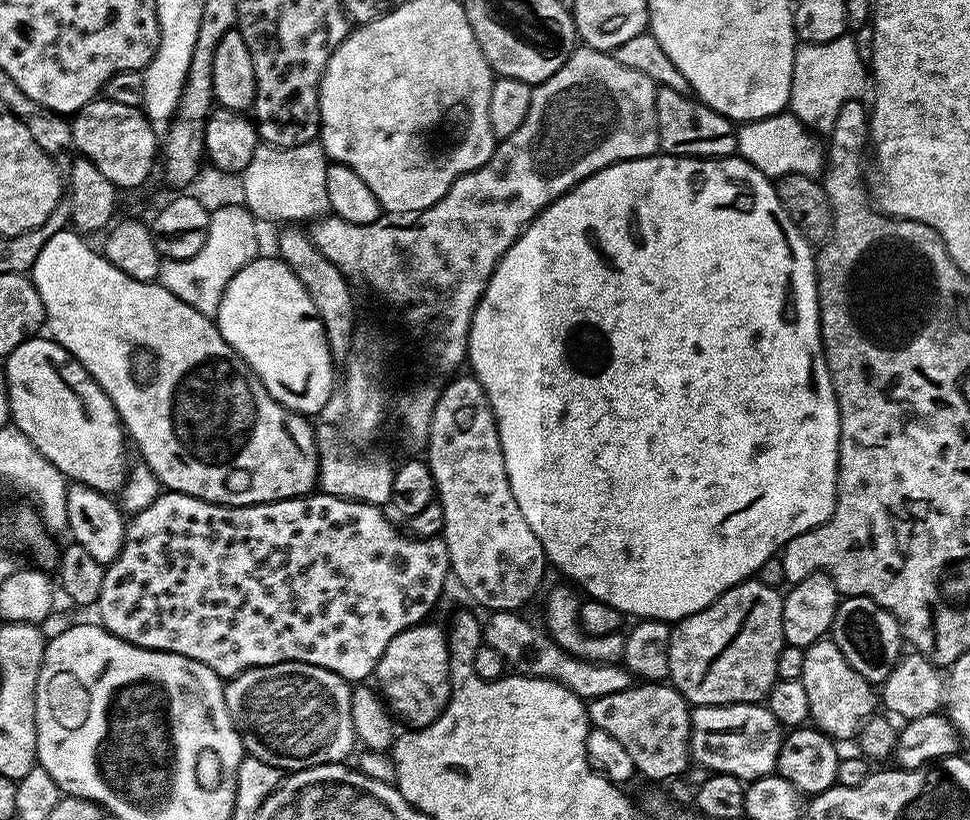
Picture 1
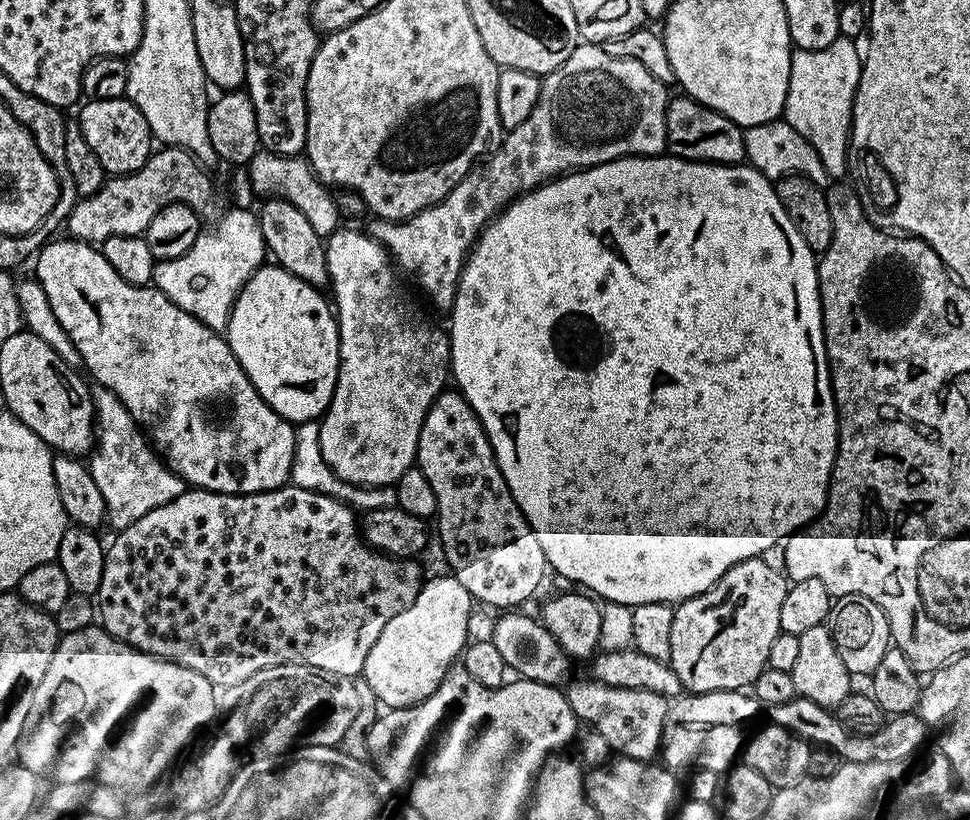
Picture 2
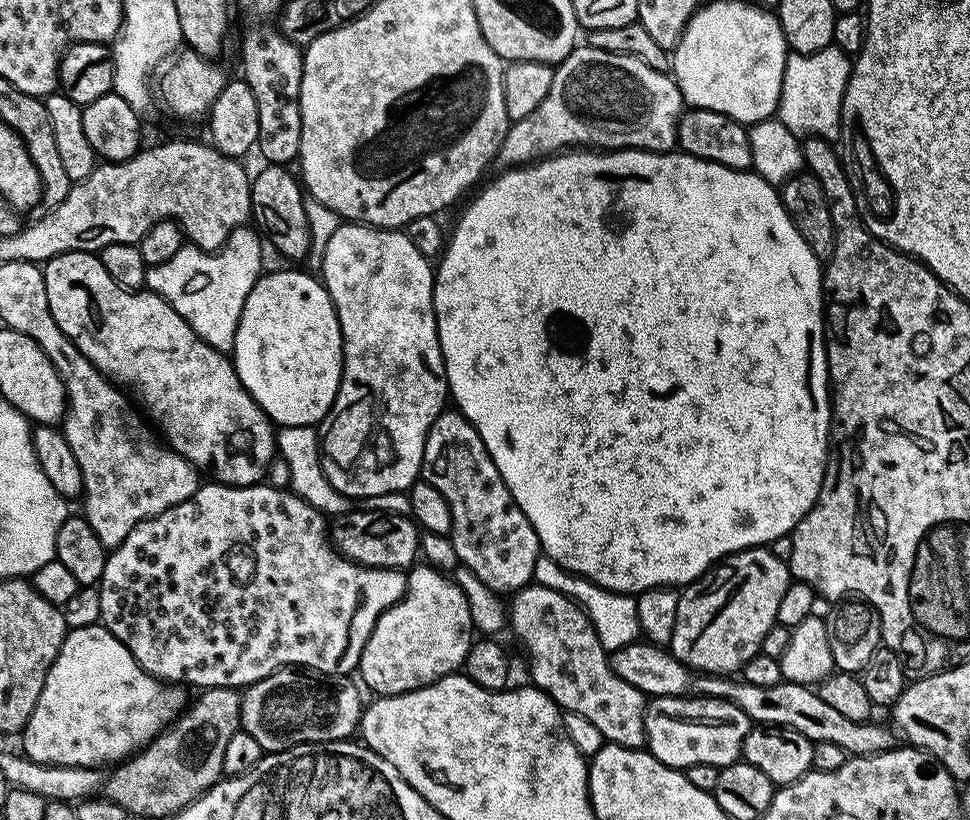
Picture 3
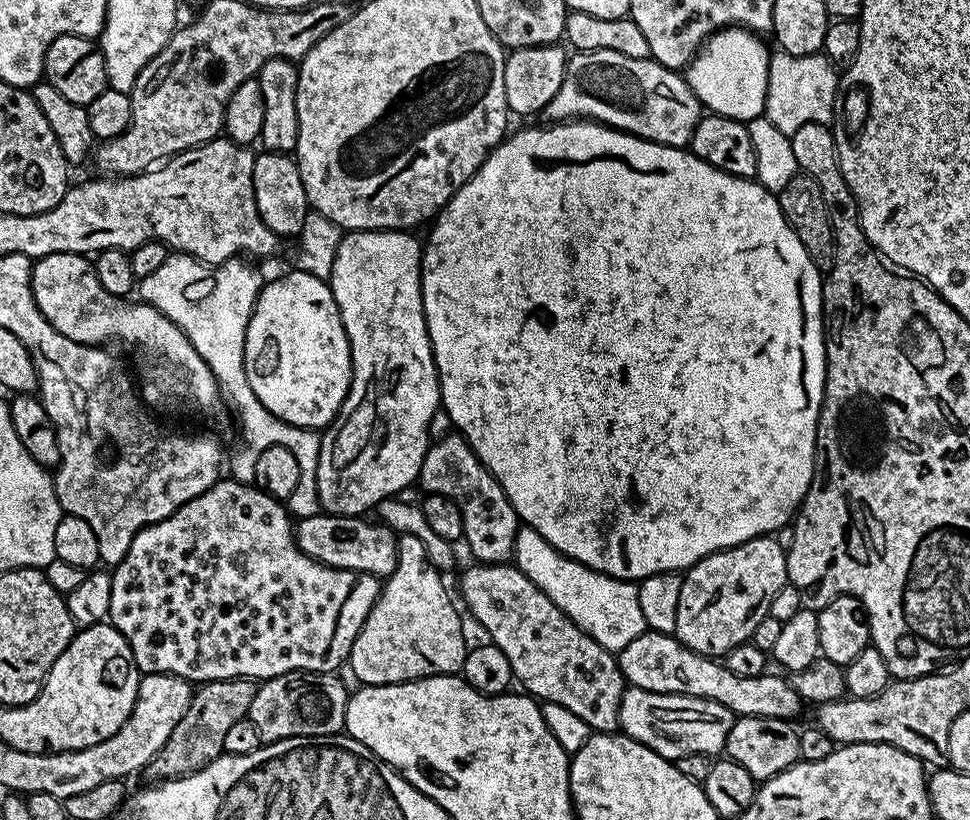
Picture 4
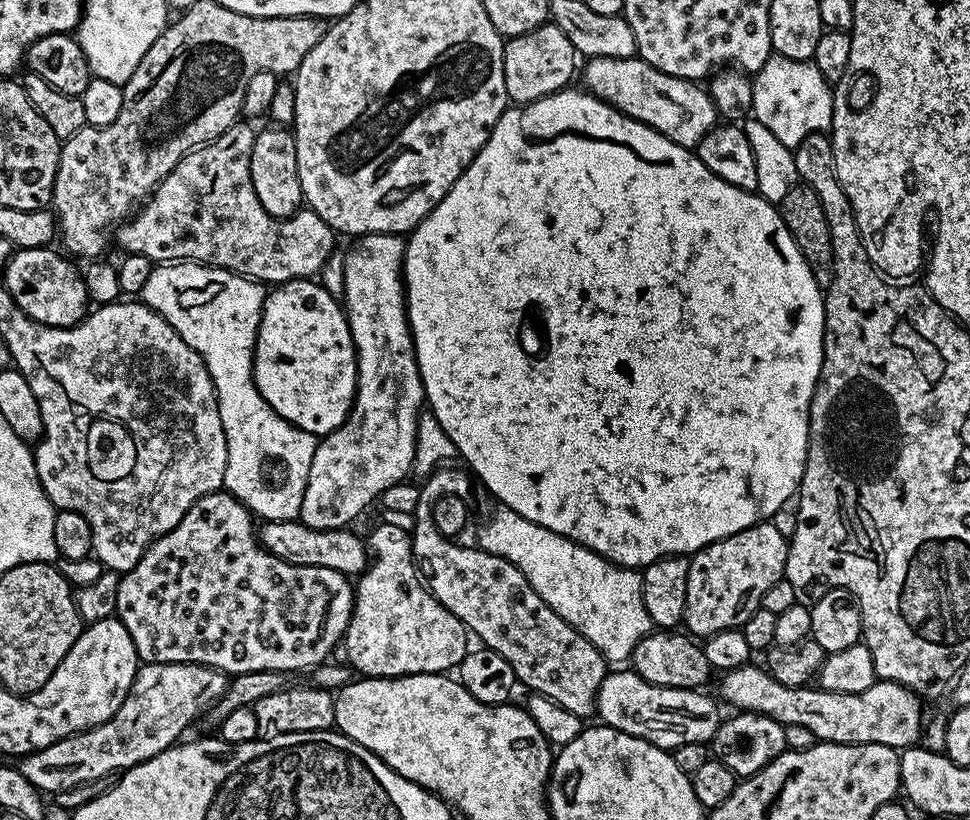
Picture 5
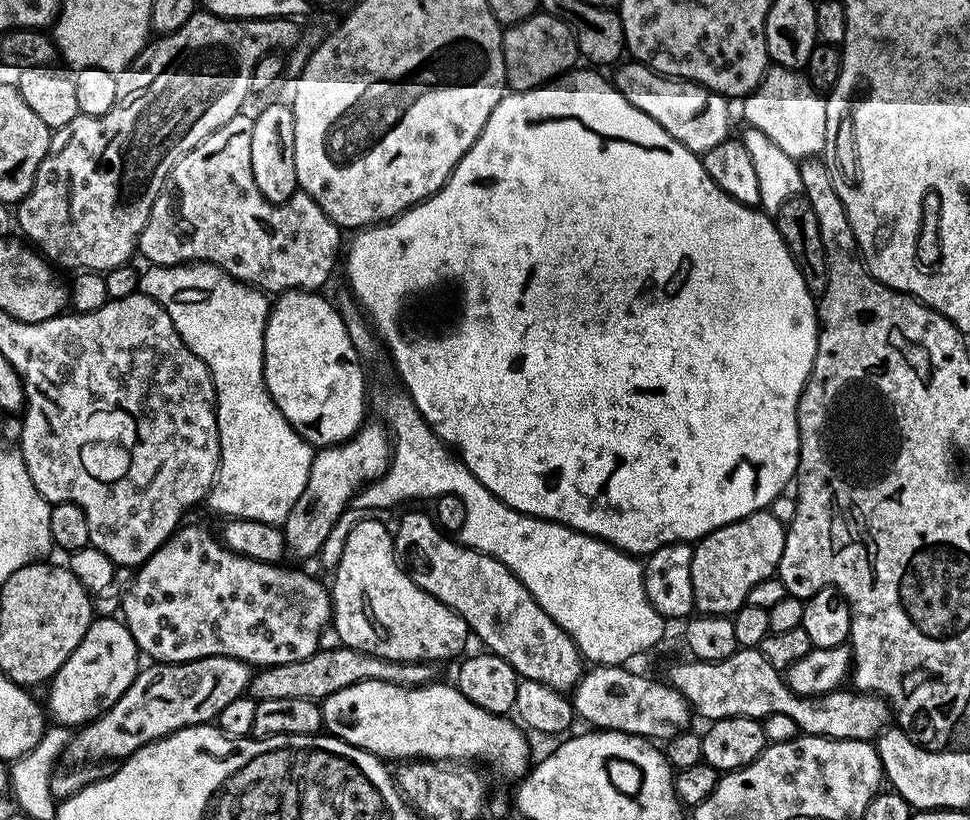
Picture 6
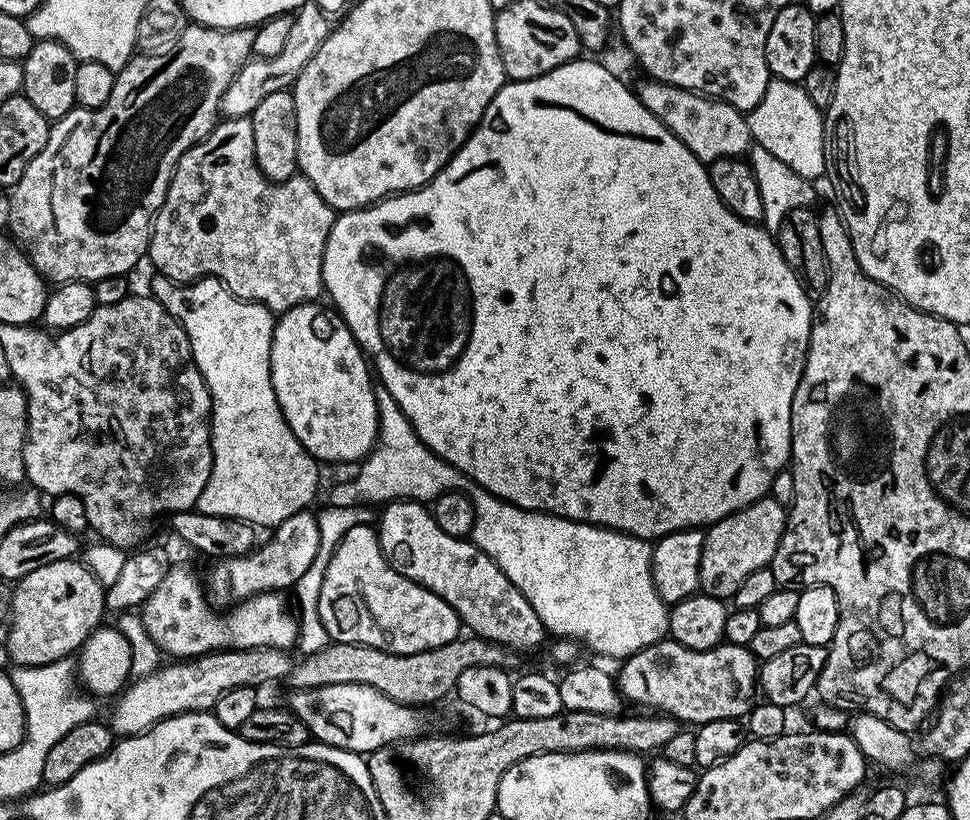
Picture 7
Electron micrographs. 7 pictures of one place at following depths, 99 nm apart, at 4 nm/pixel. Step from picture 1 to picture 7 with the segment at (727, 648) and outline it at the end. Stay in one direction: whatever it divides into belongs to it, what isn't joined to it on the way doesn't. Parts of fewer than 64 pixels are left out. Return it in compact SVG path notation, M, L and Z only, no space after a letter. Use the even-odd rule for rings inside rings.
M767 495L762 500L730 513L726 518L716 521L704 532L702 562L700 563L700 592L727 601L736 593L738 586L746 580L746 574L762 570L771 565L778 550L778 542L788 523L785 505Z

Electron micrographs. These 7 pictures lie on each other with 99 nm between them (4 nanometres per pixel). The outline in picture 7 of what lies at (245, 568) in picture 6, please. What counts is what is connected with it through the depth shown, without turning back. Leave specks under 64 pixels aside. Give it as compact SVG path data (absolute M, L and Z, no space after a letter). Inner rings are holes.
M172 566L159 583L158 588L144 601L138 615L144 621L150 638L159 646L161 653L172 658L195 658L210 652L223 652L230 648L283 648L292 650L300 639L300 617L291 599L284 592L260 592L233 604L227 610L217 610L205 585L188 568Z

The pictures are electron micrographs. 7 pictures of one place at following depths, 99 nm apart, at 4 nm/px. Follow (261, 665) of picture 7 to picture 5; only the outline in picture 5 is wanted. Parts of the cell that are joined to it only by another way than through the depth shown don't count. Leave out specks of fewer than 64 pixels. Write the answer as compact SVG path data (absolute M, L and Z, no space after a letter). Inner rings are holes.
M141 663L114 718L19 757L22 778L42 794L55 794L70 790L70 786L82 786L82 782L94 782L94 778L123 773L177 743L196 716L205 715L223 696L228 681L225 673L201 664Z

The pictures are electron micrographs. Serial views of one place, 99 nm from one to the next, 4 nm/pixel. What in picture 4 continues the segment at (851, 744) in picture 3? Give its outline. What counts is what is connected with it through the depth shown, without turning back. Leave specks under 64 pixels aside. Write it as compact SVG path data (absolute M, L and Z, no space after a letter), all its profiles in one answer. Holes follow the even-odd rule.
M646 630L630 646L626 646L618 654L620 672L624 675L625 681L633 688L641 688L644 692L654 694L670 694L671 696L693 696L703 700L713 700L726 710L730 710L733 717L761 716L762 718L778 718L779 720L791 721L792 716L796 716L802 707L800 695L792 689L791 683L783 675L771 676L765 674L754 678L738 678L738 674L733 674L719 659L703 656L694 650L690 650L676 639L675 635L667 632L653 632Z

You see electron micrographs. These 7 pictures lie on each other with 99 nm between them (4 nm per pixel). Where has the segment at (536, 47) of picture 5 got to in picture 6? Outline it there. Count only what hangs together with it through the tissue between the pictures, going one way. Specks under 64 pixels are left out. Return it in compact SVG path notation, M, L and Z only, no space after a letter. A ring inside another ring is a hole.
M538 10L530 18L517 24L507 25L500 37L504 55L504 79L514 92L542 88L563 77L578 60L576 39L565 20L554 18L550 13Z

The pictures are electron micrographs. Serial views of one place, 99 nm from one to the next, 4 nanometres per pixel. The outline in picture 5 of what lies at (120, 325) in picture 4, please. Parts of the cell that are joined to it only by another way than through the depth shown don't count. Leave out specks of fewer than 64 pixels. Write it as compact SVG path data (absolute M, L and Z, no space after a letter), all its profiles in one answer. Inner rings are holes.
M45 246L42 248L16 248L8 258L8 263L3 265L2 282L8 287L8 293L14 298L23 312L39 324L49 324L55 328L68 328L71 324L79 324L84 319L90 308L84 273L78 267L71 264L73 261L67 255L59 256L55 247Z

